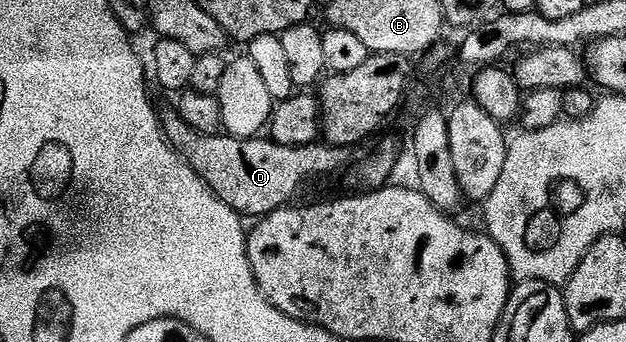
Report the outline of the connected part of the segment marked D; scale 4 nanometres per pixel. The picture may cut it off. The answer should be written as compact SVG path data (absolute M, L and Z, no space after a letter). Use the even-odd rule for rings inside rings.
M173 108L162 109L159 117L170 148L201 177L215 197L246 219L257 220L288 207L305 182L316 174L337 174L349 162L350 151L345 148L325 144L281 146L265 136L231 138L224 133L200 134Z

